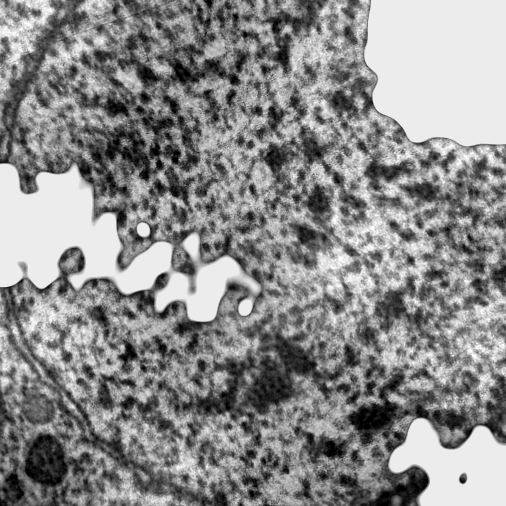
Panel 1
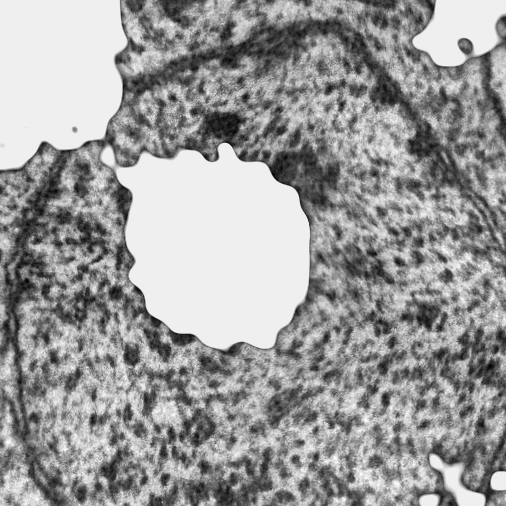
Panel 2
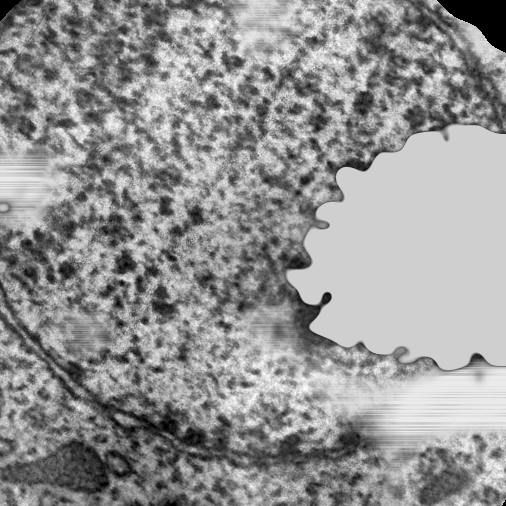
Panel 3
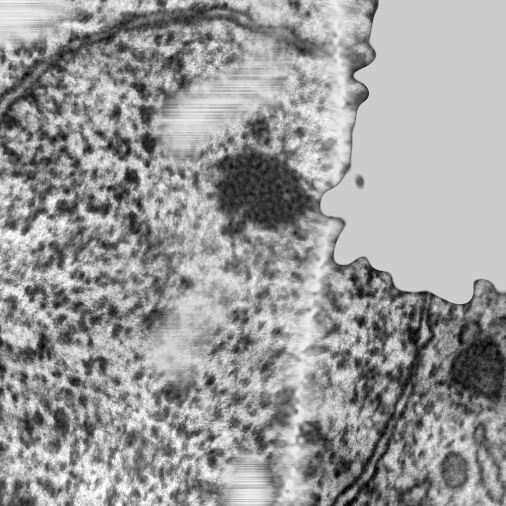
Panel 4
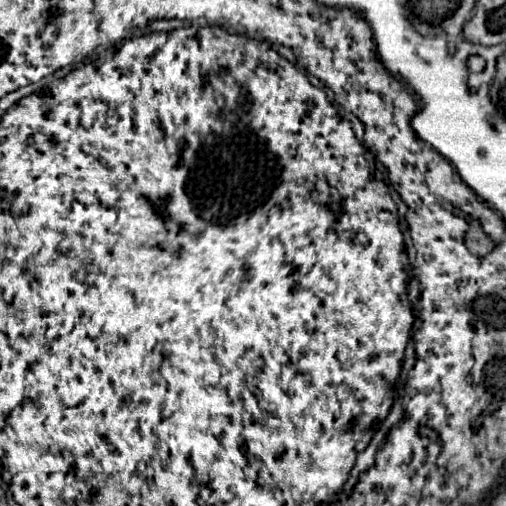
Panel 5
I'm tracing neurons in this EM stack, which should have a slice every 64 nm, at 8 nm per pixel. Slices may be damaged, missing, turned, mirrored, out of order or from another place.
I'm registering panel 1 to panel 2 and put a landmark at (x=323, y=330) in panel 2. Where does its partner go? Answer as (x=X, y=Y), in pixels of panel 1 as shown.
(x=216, y=243)

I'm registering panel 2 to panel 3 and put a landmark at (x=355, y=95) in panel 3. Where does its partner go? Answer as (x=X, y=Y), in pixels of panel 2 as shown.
(x=116, y=301)

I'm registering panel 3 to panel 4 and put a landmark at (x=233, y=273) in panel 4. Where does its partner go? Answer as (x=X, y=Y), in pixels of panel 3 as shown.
(x=258, y=243)

